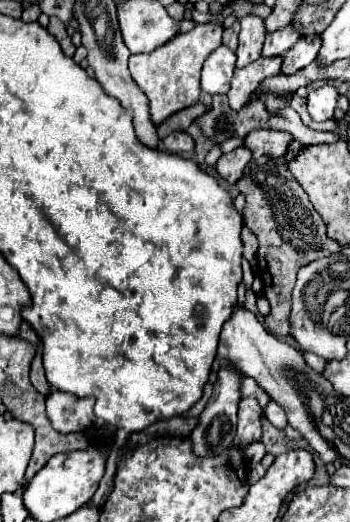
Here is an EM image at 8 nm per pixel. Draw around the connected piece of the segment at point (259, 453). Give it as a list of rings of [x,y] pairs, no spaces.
[[[261,441],[250,444],[250,446],[247,446],[246,450],[244,450],[245,458],[252,463],[260,462],[261,459],[265,456],[265,454],[266,449]]]

